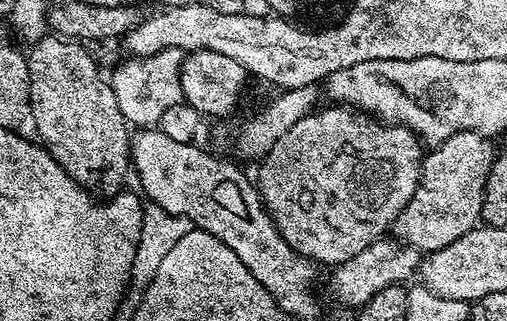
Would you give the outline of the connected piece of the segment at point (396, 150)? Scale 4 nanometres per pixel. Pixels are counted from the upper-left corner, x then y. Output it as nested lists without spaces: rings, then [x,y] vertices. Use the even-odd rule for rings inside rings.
[[[348,106],[325,107],[329,108],[323,109],[322,112],[314,110],[308,116],[300,118],[299,122],[295,122],[275,142],[275,146],[272,146],[270,152],[260,161],[261,173],[255,176],[255,183],[261,195],[261,203],[265,205],[265,209],[268,210],[269,216],[273,219],[281,237],[287,242],[287,246],[318,265],[336,266],[347,262],[347,258],[355,258],[355,254],[359,254],[359,250],[364,250],[367,246],[371,246],[371,242],[382,239],[392,229],[393,219],[403,210],[403,206],[407,206],[407,202],[411,202],[411,194],[415,194],[415,186],[419,182],[421,173],[423,144],[411,129],[404,128],[402,124],[373,122],[373,125],[369,125],[370,121],[362,113]]]

